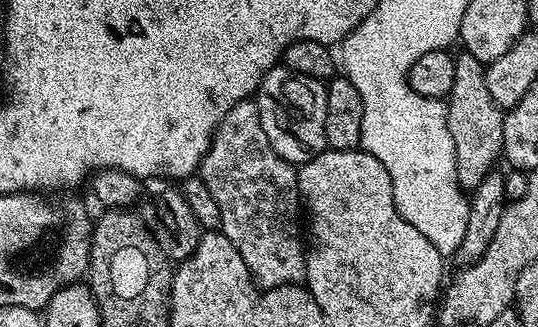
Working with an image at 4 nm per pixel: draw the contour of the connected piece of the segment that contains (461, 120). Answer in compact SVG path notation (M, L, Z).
M463 51L455 54L454 63L454 87L448 92L446 104L448 107L448 126L450 127L450 139L454 139L454 155L456 156L456 174L460 188L471 191L486 179L486 175L493 172L492 165L497 160L501 160L504 152L502 143L502 127L504 126L505 110L501 109L498 103L494 103L490 96L490 90L486 88L486 75L484 74L485 62L474 59L474 55Z

